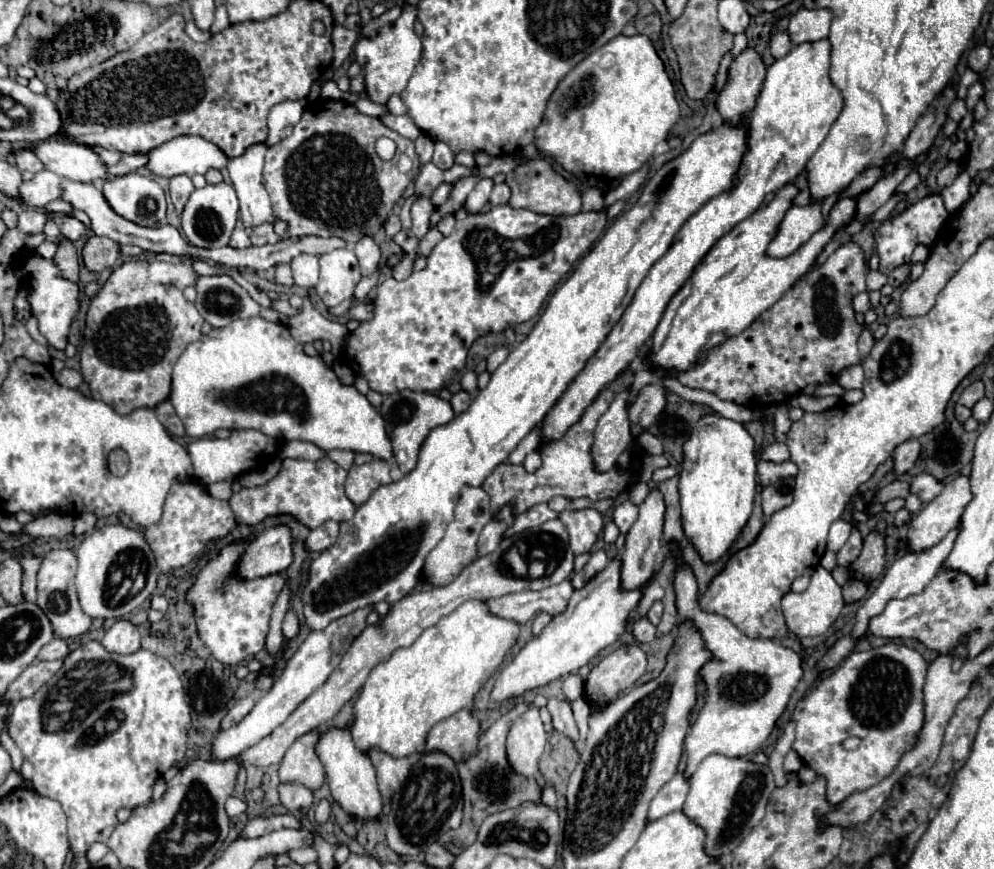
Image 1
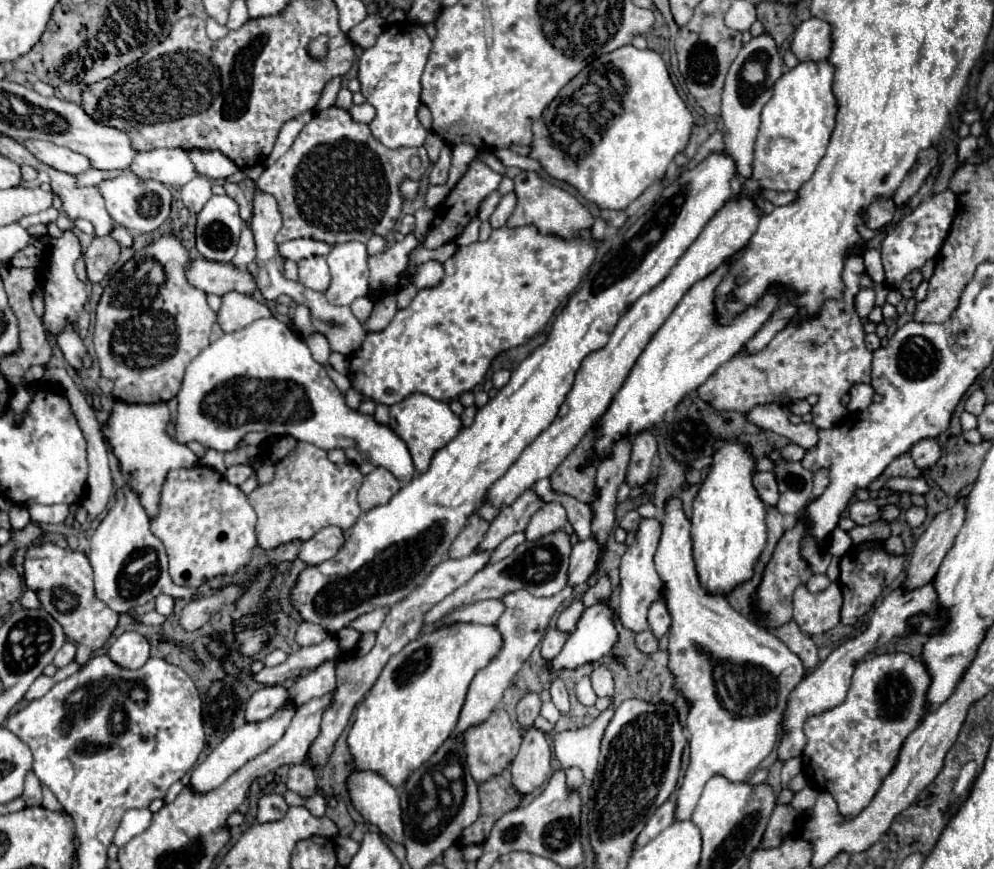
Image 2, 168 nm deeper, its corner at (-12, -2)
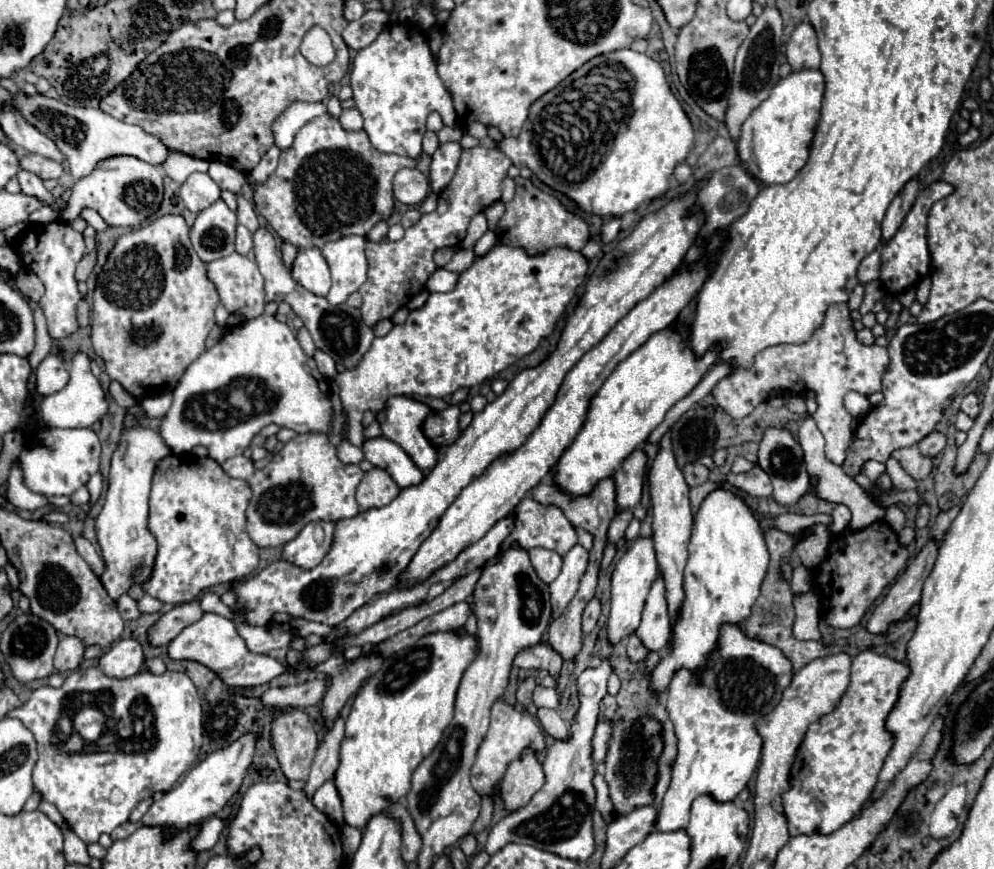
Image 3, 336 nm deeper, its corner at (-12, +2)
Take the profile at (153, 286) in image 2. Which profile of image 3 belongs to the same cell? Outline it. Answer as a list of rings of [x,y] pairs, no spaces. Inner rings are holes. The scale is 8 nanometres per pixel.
[[[162,215],[138,231],[122,235],[96,279],[92,347],[104,361],[110,379],[118,381],[136,399],[172,393],[184,369],[206,351],[206,337],[214,327],[214,309],[220,297],[206,277],[206,263],[196,255],[188,233],[182,217]]]

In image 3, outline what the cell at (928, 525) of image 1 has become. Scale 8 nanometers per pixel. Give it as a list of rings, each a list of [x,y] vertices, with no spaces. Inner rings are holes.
[[[928,539],[928,543],[922,547],[922,551],[910,561],[906,571],[888,589],[884,601],[874,609],[874,613],[866,625],[866,629],[870,633],[884,633],[890,623],[900,621],[908,613],[908,609],[920,601],[922,585],[936,563],[938,547],[940,547],[940,541]]]

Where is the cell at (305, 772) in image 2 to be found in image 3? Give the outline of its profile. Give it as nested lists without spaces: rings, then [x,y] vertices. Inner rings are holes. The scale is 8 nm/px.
[[[298,709],[278,715],[272,721],[272,745],[286,779],[306,781],[318,749],[318,737],[308,715]]]

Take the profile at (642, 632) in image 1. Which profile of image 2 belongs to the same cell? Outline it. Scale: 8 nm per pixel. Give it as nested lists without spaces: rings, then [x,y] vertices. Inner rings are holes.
[[[646,629],[646,631],[642,631],[642,633],[636,635],[636,649],[642,651],[642,653],[654,653],[654,651],[658,651],[658,641],[654,639],[654,635],[652,635],[650,629]]]

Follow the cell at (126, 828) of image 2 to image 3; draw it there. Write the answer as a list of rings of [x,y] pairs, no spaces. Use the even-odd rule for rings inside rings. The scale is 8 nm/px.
[[[248,731],[240,739],[230,743],[228,747],[212,751],[206,759],[202,759],[196,767],[192,767],[184,775],[184,779],[174,789],[168,791],[168,795],[164,795],[160,801],[152,803],[148,813],[138,823],[132,823],[132,821],[122,823],[114,829],[114,833],[110,837],[114,841],[116,839],[126,839],[142,825],[164,825],[164,827],[184,829],[188,825],[204,823],[206,819],[214,817],[228,803],[228,799],[240,789],[242,779],[244,779],[244,775],[246,775],[246,771],[252,763],[252,757],[254,757],[254,751],[256,751],[256,741],[258,741],[258,735]]]

